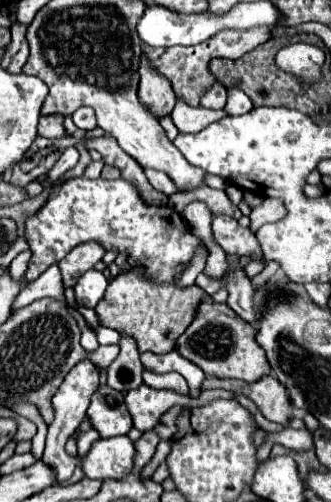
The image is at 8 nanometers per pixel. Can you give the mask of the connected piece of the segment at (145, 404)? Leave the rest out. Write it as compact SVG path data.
M141 384L135 390L129 390L125 396L125 404L127 408L133 408L133 422L135 428L141 432L153 430L159 422L161 416L181 404L181 406L197 406L199 400L191 398L191 396L181 396L173 390L153 390L145 384Z

